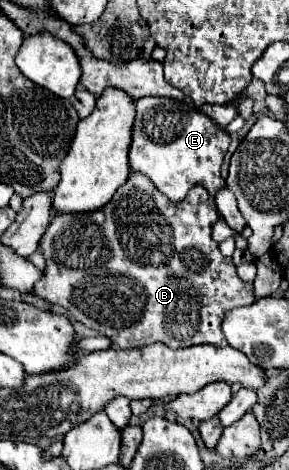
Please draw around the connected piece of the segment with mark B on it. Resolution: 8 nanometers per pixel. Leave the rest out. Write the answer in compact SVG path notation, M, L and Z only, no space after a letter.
M130 173L128 181L114 193L112 201L108 205L104 205L102 209L98 209L94 213L58 215L50 221L50 225L40 241L42 255L46 257L46 271L44 271L44 277L38 281L38 285L34 287L34 293L38 293L42 299L48 299L50 303L56 303L56 305L62 305L64 309L68 309L70 317L80 321L84 327L94 329L100 335L106 335L112 341L114 349L144 347L144 345L150 345L156 341L166 343L168 347L192 347L192 345L200 345L200 343L222 345L224 335L220 331L220 323L222 323L226 311L230 311L234 307L250 305L254 301L254 297L252 297L252 283L244 283L236 275L236 267L234 267L232 259L224 257L218 249L218 243L212 239L212 223L218 221L218 217L220 217L220 213L216 211L216 203L214 203L214 199L210 199L210 195L206 193L204 187L194 187L194 189L190 189L190 193L186 195L184 201L172 203L142 173Z

